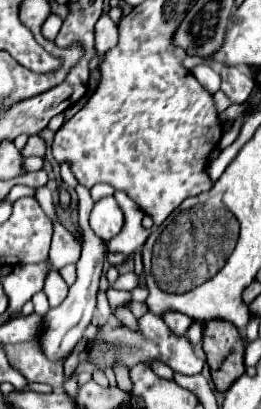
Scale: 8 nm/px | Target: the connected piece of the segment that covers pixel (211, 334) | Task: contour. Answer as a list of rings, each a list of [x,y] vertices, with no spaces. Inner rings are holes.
[[[209,320],[203,324],[203,350],[211,368],[213,382],[219,392],[225,392],[243,372],[245,346],[231,322]]]

